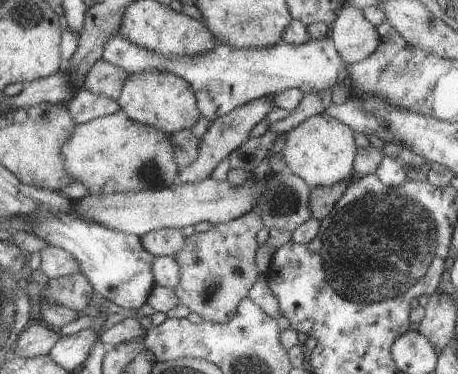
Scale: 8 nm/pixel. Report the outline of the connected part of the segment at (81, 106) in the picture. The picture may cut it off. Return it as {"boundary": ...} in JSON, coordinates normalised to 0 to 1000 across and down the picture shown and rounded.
{"boundary":[[[172,235],[168,259],[159,259],[146,281],[155,313],[166,332],[190,329],[201,318],[212,318],[231,307],[242,307],[262,294],[258,270],[229,259],[227,254],[207,254],[186,235]]]}

